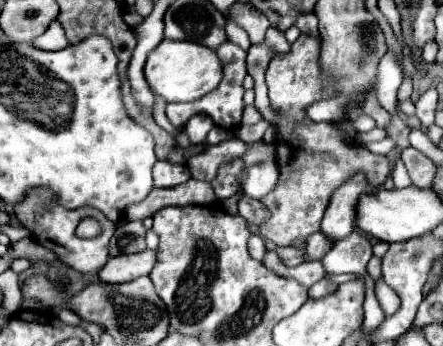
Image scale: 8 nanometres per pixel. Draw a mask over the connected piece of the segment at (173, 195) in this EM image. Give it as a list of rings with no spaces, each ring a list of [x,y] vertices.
[[[190,178],[186,184],[178,184],[174,188],[152,188],[142,202],[126,208],[126,218],[144,220],[146,216],[156,214],[164,206],[186,206],[186,204],[194,204],[194,206],[216,204],[216,196],[210,182],[200,182]]]

